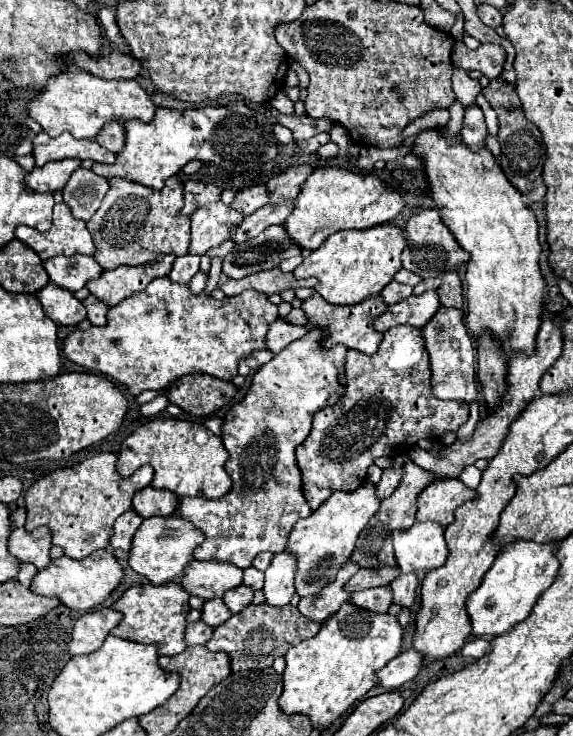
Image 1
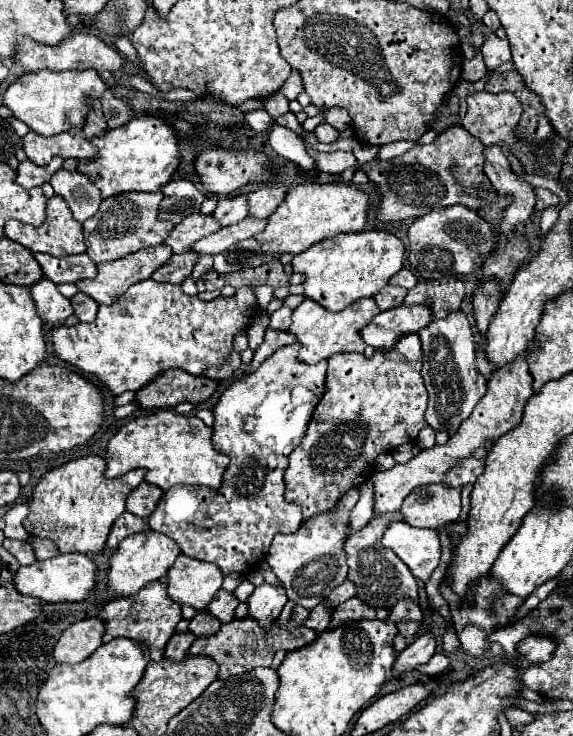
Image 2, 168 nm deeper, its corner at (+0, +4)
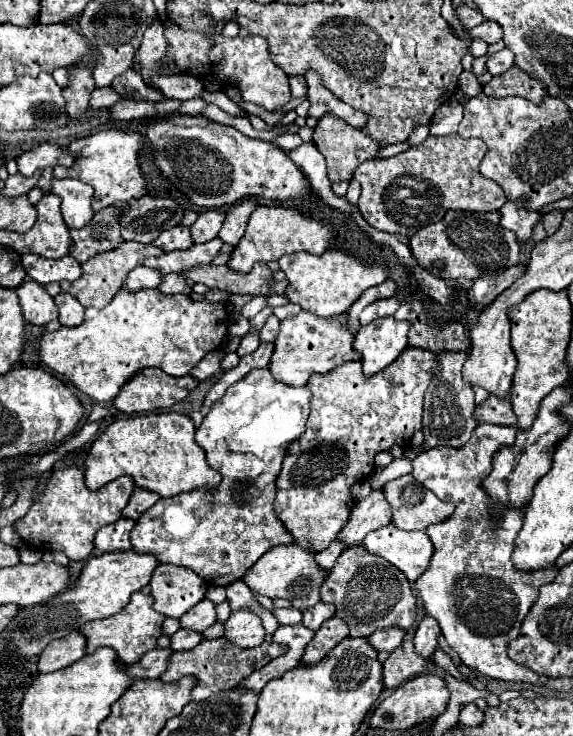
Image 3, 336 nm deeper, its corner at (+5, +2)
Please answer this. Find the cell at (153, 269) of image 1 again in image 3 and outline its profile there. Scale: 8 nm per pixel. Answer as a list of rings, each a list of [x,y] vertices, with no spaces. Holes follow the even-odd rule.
[[[123,242],[117,248],[113,248],[113,252],[103,252],[97,254],[93,258],[89,258],[85,264],[81,264],[83,274],[79,280],[75,282],[61,282],[61,290],[71,294],[73,298],[79,300],[81,306],[89,308],[105,308],[105,304],[109,304],[109,300],[113,298],[113,294],[117,294],[125,282],[125,276],[129,274],[131,268],[139,266],[141,260],[149,258],[149,256],[161,256],[163,252],[159,248],[153,248],[153,244],[141,244],[141,242]]]

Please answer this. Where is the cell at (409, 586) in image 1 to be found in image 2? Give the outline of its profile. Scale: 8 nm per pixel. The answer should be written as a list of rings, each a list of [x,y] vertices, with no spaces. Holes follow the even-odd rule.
[[[400,598],[392,610],[386,622],[400,622],[400,620],[422,620],[422,610],[418,606],[418,600],[412,598]]]

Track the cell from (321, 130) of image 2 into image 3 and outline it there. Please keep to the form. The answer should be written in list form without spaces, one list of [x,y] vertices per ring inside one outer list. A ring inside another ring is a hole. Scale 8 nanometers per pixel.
[[[325,114],[317,122],[315,134],[313,134],[313,144],[327,160],[327,172],[329,172],[331,182],[343,182],[343,180],[351,182],[355,168],[365,160],[377,158],[377,154],[381,150],[381,146],[373,144],[373,140],[367,136],[367,132],[363,128],[353,128],[347,122],[343,122],[341,118],[337,118],[335,114]]]

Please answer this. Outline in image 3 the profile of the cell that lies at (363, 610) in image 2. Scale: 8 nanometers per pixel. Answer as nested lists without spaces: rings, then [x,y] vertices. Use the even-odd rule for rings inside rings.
[[[337,616],[329,618],[313,636],[313,640],[307,644],[305,654],[301,658],[301,664],[305,666],[313,666],[319,664],[319,660],[323,660],[345,636],[349,636],[349,628],[343,620],[339,620]]]

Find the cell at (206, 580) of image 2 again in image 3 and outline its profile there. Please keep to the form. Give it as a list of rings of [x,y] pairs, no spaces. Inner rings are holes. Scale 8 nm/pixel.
[[[159,564],[153,570],[149,588],[155,600],[153,608],[171,618],[183,616],[201,602],[207,592],[205,580],[201,580],[195,572],[171,564]]]

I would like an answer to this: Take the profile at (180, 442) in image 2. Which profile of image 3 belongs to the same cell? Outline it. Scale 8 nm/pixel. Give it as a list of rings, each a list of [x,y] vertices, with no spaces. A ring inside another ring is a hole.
[[[153,412],[117,420],[109,424],[107,430],[93,442],[85,458],[85,484],[91,490],[99,490],[123,474],[131,476],[139,488],[133,490],[129,504],[123,508],[123,516],[129,520],[137,520],[159,500],[159,496],[169,498],[203,486],[215,488],[221,480],[221,474],[207,464],[205,452],[201,446],[197,446],[193,434],[195,426],[189,416],[177,412]]]

